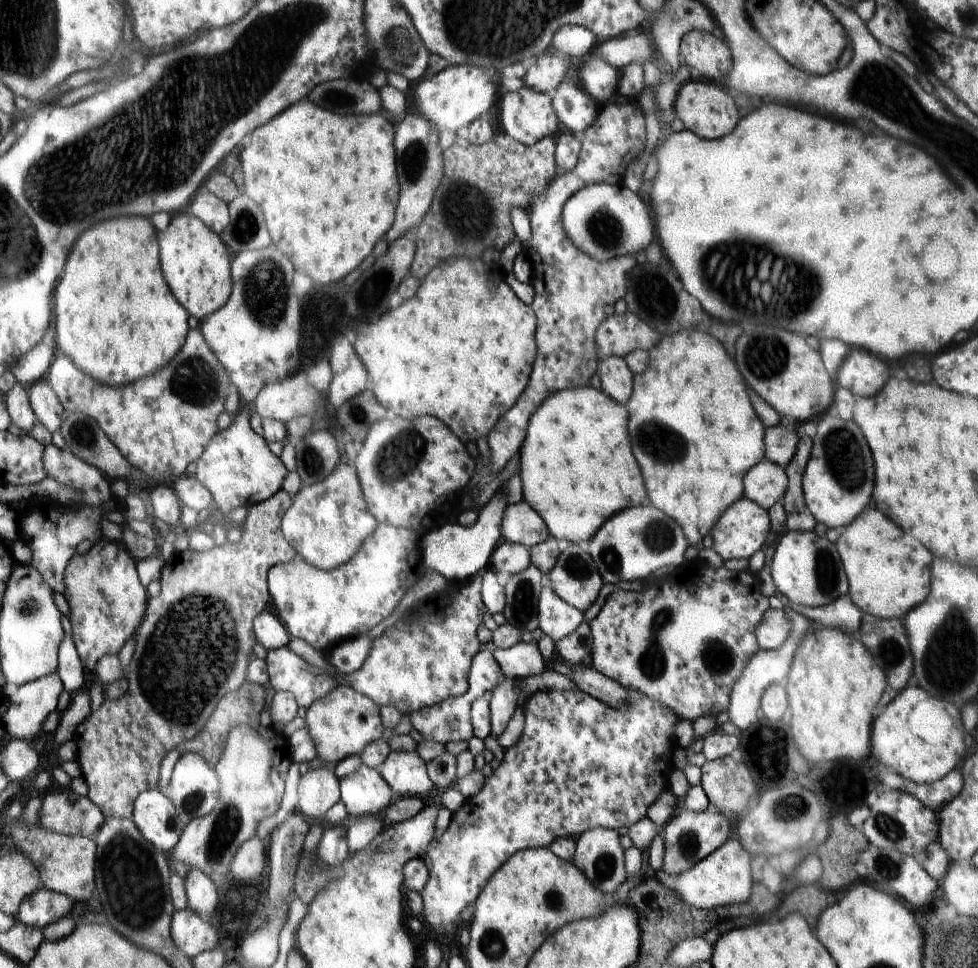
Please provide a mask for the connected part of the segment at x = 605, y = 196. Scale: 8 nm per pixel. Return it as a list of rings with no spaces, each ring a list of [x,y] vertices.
[[[623,184],[589,185],[576,192],[563,208],[564,230],[576,248],[600,262],[616,256],[637,254],[640,250],[647,250],[654,240],[652,216],[644,204],[637,193],[631,192]]]

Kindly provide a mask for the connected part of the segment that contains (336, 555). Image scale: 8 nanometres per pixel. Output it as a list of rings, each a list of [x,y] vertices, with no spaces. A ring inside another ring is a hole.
[[[340,462],[322,482],[302,484],[280,525],[284,539],[294,548],[297,556],[316,568],[334,570],[351,560],[360,551],[364,540],[375,535],[378,522],[366,506],[354,463]]]

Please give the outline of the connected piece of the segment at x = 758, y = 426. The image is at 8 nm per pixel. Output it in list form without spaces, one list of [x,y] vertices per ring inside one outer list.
[[[684,330],[684,332],[678,332],[676,336],[664,336],[664,344],[662,344],[662,338],[660,338],[659,343],[648,350],[648,356],[650,357],[648,368],[640,374],[634,374],[634,391],[631,399],[627,401],[628,408],[632,408],[632,444],[636,444],[636,460],[640,460],[640,468],[644,468],[644,480],[648,480],[648,496],[652,496],[651,502],[654,508],[667,513],[668,516],[674,518],[680,524],[680,528],[687,534],[688,542],[698,550],[698,558],[708,562],[712,568],[721,568],[724,565],[723,558],[718,556],[716,552],[707,550],[702,541],[705,536],[714,530],[715,525],[719,523],[720,516],[723,516],[732,504],[743,499],[744,486],[742,480],[744,474],[764,458],[763,421],[760,420],[759,414],[754,412],[754,408],[750,404],[746,384],[744,384],[740,372],[736,370],[732,358],[726,354],[726,350],[722,348],[722,344],[716,338],[712,338],[708,334],[702,334],[702,332]]]

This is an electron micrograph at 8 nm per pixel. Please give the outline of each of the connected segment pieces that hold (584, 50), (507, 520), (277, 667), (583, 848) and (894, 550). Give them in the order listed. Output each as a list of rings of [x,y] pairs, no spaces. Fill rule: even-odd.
[[[565,25],[555,33],[552,44],[560,54],[572,56],[572,58],[582,58],[588,55],[598,44],[597,37],[586,28],[579,25]]]
[[[522,499],[516,504],[506,504],[500,532],[503,540],[532,549],[548,539],[546,526],[543,518]]]
[[[288,645],[268,651],[265,661],[272,690],[290,692],[300,707],[306,709],[339,685],[337,676],[330,676],[329,671],[311,666]]]
[[[592,828],[576,839],[572,863],[604,894],[614,894],[627,881],[626,851],[620,846],[619,837],[616,830]]]
[[[864,510],[855,523],[840,531],[840,537],[836,544],[843,567],[848,574],[848,580],[850,580],[851,600],[860,611],[882,619],[904,620],[910,611],[927,600],[932,584],[930,574],[930,564],[934,560],[932,554],[916,538],[904,534],[880,510]]]

